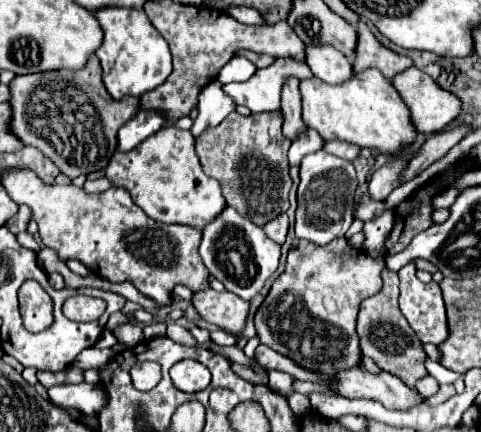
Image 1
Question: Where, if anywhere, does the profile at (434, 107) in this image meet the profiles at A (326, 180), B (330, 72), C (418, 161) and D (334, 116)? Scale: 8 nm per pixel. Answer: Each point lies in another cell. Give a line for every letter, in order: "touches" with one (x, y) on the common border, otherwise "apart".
A: apart
B: apart
C: touches (439, 132)
D: touches (406, 105)

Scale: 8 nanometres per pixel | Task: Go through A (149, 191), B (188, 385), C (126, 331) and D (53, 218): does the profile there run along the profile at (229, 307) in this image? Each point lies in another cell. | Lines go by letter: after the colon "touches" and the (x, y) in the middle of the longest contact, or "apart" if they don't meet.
A: apart
B: apart
C: apart
D: touches (201, 290)

